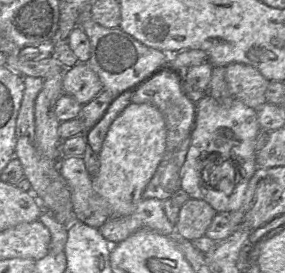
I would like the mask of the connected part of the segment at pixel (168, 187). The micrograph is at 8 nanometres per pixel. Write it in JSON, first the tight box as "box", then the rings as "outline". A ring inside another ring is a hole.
{"box":[86,71,196,201],"outline":[[[164,71],[155,75],[140,87],[119,94],[109,105],[99,122],[86,131],[87,144],[96,154],[99,154],[113,121],[131,103],[151,104],[161,112],[164,118],[167,130],[165,154],[142,194],[143,199],[156,198],[164,201],[171,198],[174,192],[181,189],[182,166],[190,146],[190,133],[194,124],[196,103],[186,96],[182,89],[182,81],[174,73]]]}

